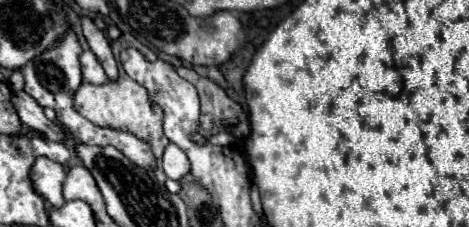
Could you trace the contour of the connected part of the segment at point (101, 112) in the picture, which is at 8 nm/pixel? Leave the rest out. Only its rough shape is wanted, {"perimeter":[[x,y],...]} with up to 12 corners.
{"perimeter":[[120,67],[118,81],[82,83],[74,109],[100,127],[170,143],[162,109]]}

